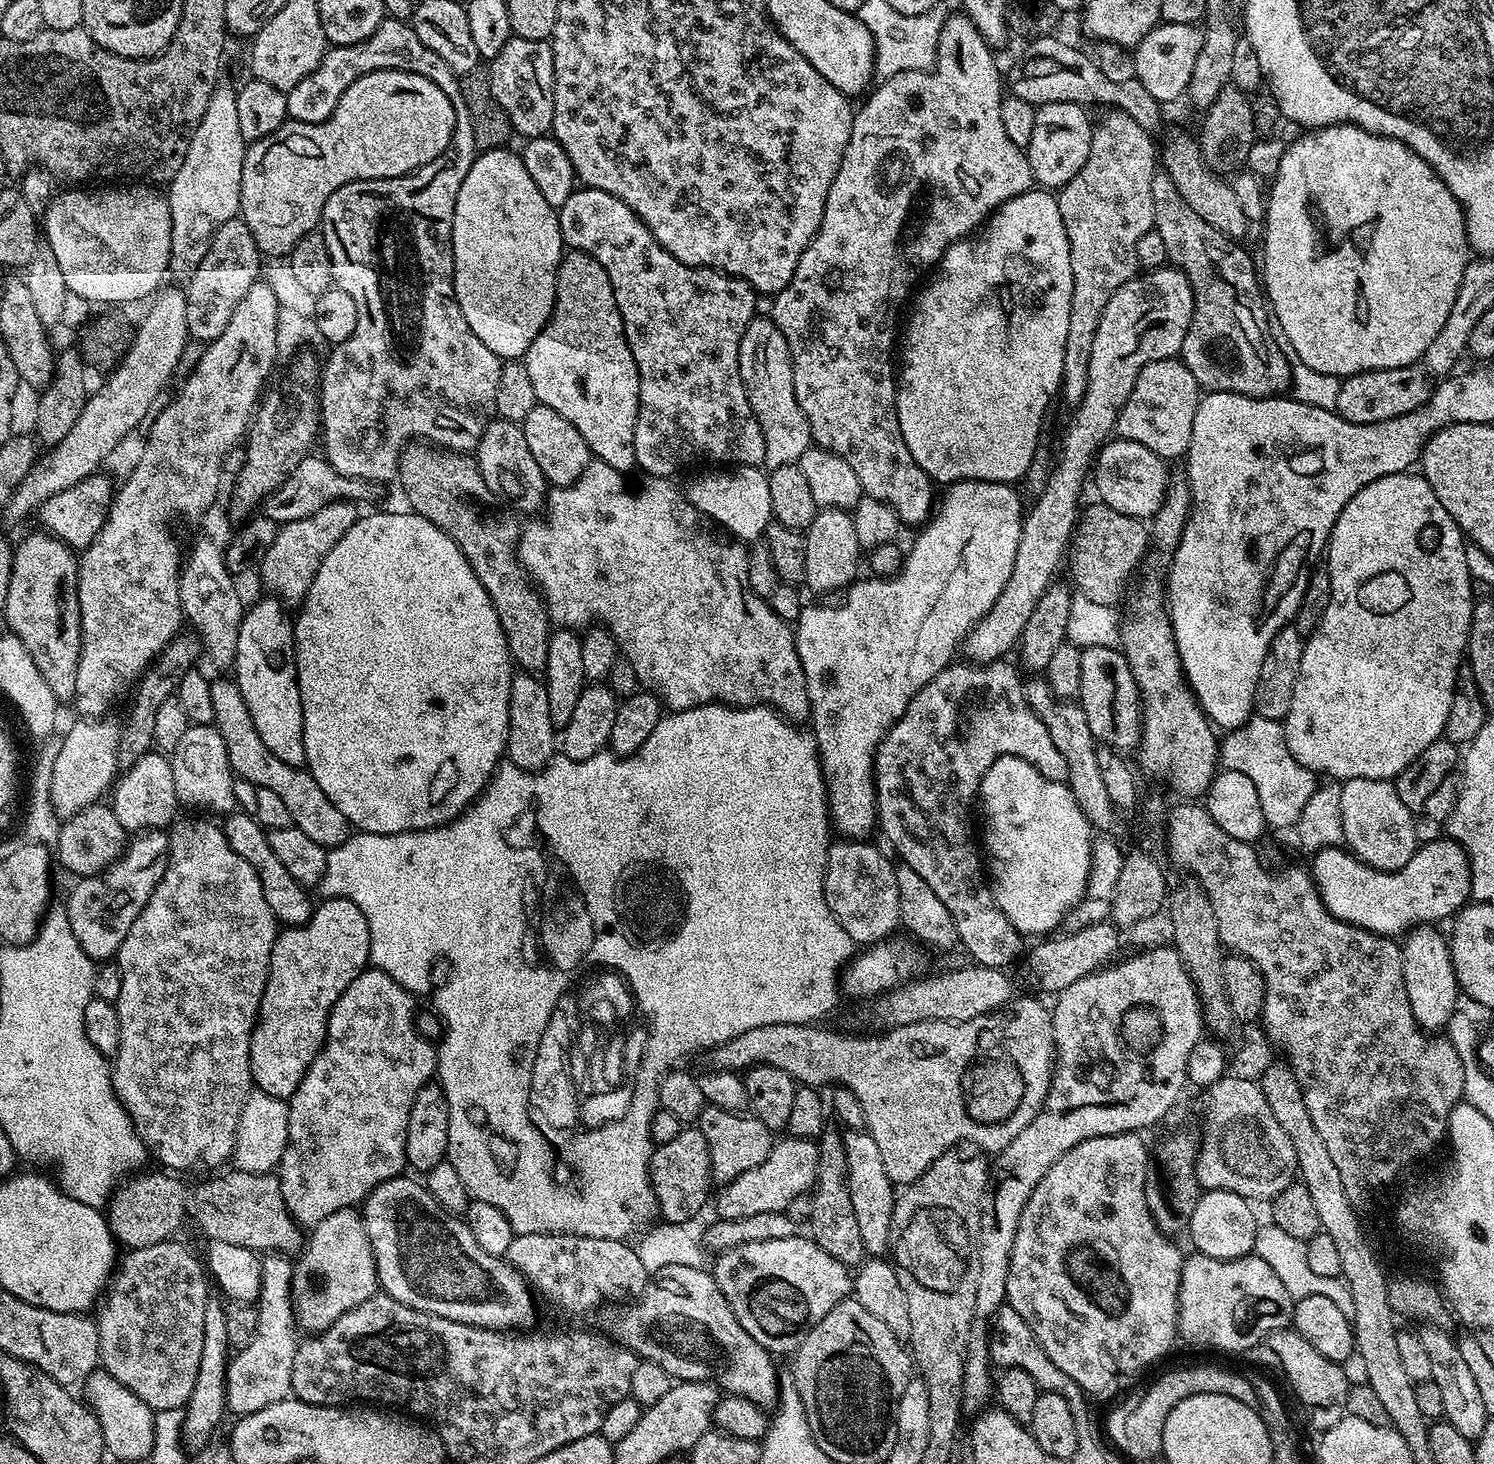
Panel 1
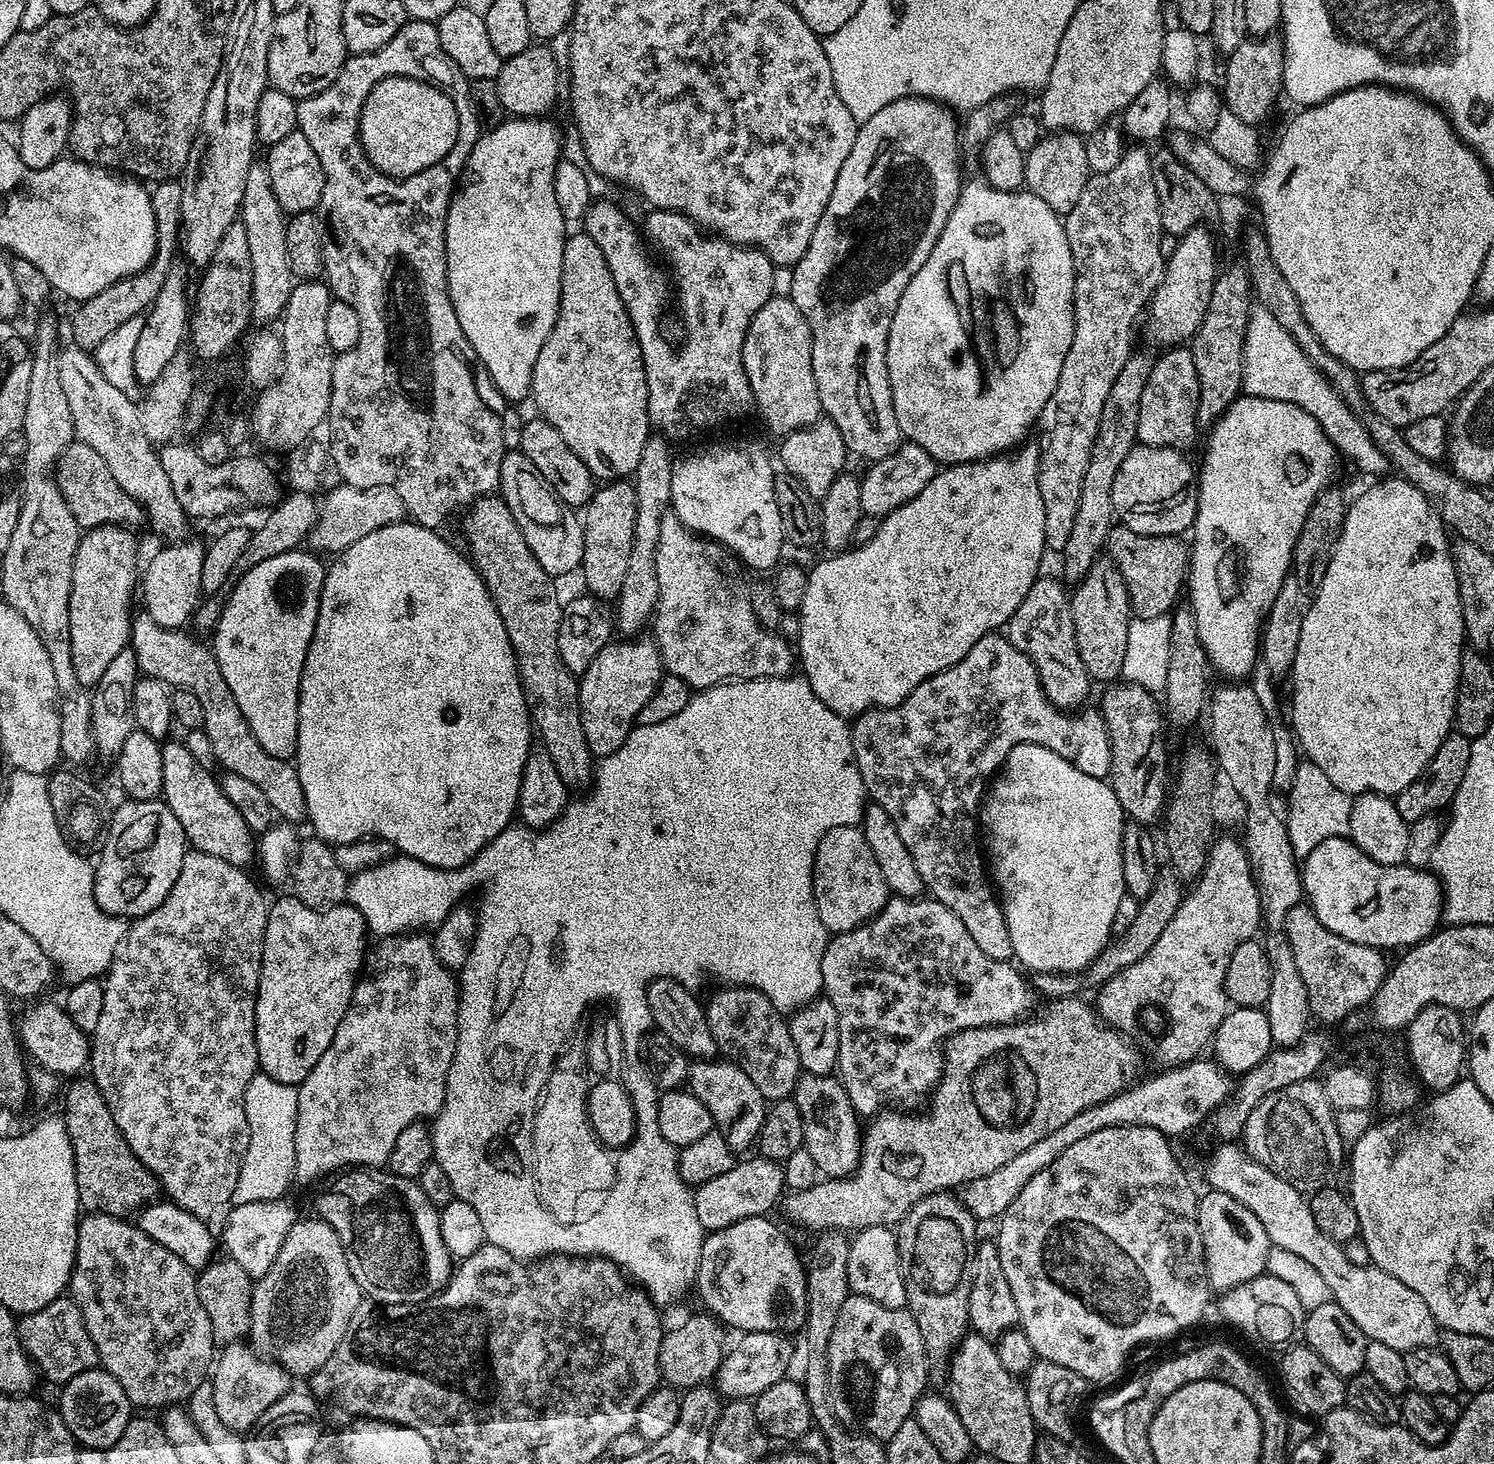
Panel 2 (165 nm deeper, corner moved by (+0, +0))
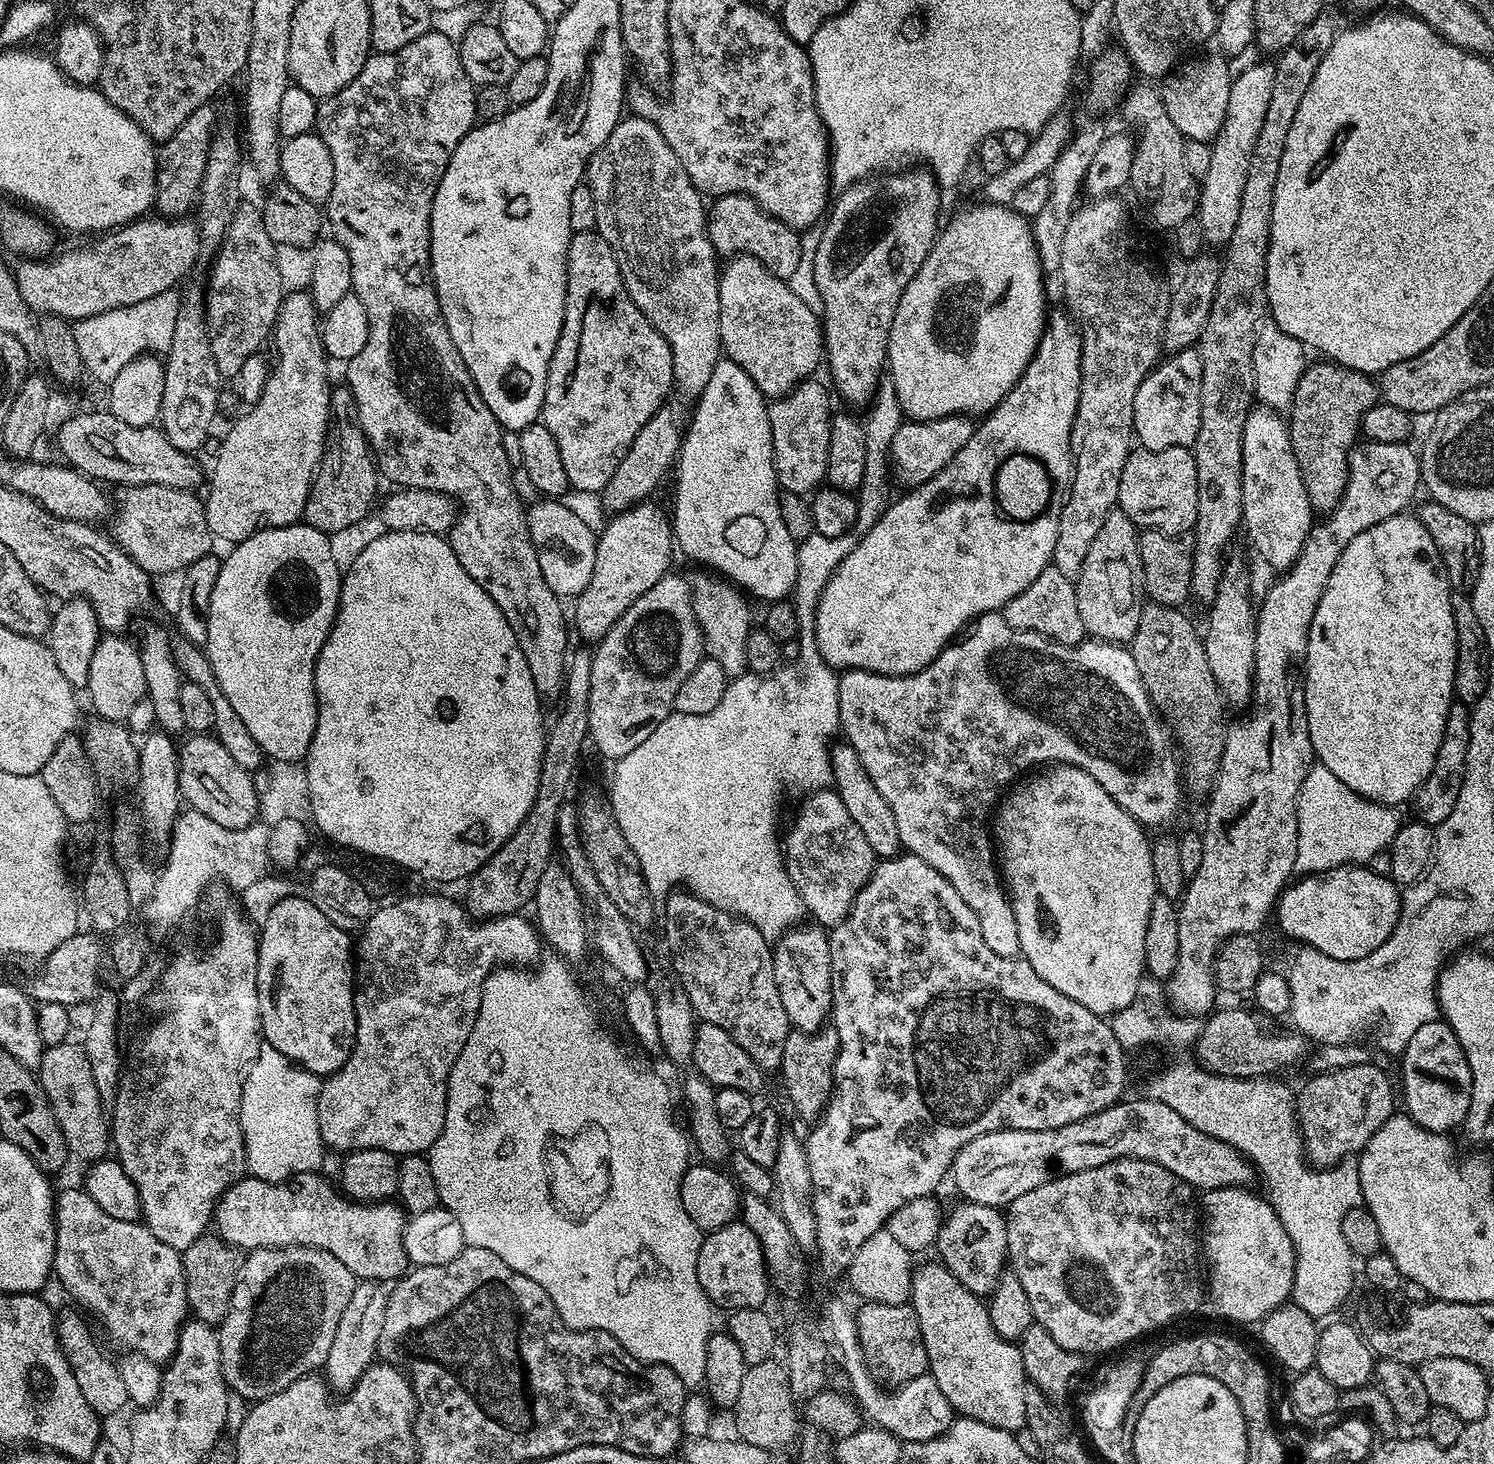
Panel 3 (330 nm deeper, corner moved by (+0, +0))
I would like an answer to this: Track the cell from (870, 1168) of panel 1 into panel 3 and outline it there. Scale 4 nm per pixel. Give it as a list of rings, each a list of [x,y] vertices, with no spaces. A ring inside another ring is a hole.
[[[824,1026],[816,1032],[792,1030],[788,1033],[778,1072],[784,1075],[784,1088],[793,1110],[807,1122],[819,1120],[832,1097],[832,1067],[839,1049],[840,1039],[832,1026]]]

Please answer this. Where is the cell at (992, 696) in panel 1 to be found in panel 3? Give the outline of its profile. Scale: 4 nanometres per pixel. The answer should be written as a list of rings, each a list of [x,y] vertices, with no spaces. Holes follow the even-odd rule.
[[[988,612],[977,618],[967,634],[961,635],[947,648],[943,648],[938,658],[934,658],[934,662],[930,662],[920,672],[909,676],[883,676],[877,672],[854,668],[845,671],[836,685],[840,732],[847,744],[858,754],[858,758],[862,758],[862,766],[866,766],[866,774],[870,774],[874,786],[878,786],[878,794],[882,794],[882,798],[890,802],[903,851],[922,858],[922,862],[930,862],[930,866],[934,866],[934,870],[938,870],[938,874],[942,874],[942,878],[946,878],[946,882],[950,882],[950,886],[958,890],[962,902],[966,902],[966,906],[974,910],[974,918],[978,918],[978,926],[982,929],[982,938],[986,938],[986,946],[990,946],[994,954],[1002,954],[1002,958],[1019,957],[1020,943],[1012,901],[1009,900],[1002,883],[1002,876],[994,859],[994,844],[990,839],[990,817],[998,803],[998,793],[1007,789],[1021,774],[1037,766],[1072,764],[1076,768],[1086,770],[1086,774],[1090,774],[1090,778],[1094,778],[1094,782],[1098,782],[1098,786],[1102,786],[1102,790],[1106,790],[1106,794],[1110,794],[1110,798],[1114,798],[1114,802],[1118,802],[1118,806],[1122,806],[1122,810],[1139,820],[1141,825],[1149,829],[1158,828],[1156,830],[1163,829],[1163,824],[1171,825],[1176,820],[1172,808],[1152,808],[1152,812],[1148,812],[1148,800],[1144,800],[1144,796],[1148,796],[1148,788],[1128,788],[1128,784],[1136,784],[1136,780],[1128,780],[1128,712],[1144,708],[1144,703],[1148,700],[1144,679],[1138,674],[1138,666],[1134,666],[1134,658],[1125,645],[1095,638],[1086,638],[1075,646],[1059,644],[1037,632],[1010,626],[1010,622],[1006,622],[1000,612]]]

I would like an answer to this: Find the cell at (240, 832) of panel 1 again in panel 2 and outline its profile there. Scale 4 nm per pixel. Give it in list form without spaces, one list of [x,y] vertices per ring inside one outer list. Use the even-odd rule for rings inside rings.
[[[168,738],[162,744],[162,799],[174,810],[187,843],[195,851],[220,856],[245,870],[257,863],[257,837],[238,814],[238,806],[226,798],[219,779],[200,765],[200,760],[180,740]]]

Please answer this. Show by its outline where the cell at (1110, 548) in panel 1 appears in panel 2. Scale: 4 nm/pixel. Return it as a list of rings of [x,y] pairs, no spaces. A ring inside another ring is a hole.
[[[1123,526],[1113,527],[1108,534],[1108,542],[1106,545],[1107,555],[1116,563],[1116,569],[1122,574],[1122,578],[1126,582],[1126,590],[1128,597],[1132,603],[1132,611],[1139,618],[1158,618],[1159,616],[1169,615],[1177,607],[1178,601],[1181,599],[1182,589],[1186,584],[1188,575],[1188,557],[1190,548],[1187,543],[1183,544],[1180,536],[1147,536],[1146,534],[1138,534],[1134,530]]]

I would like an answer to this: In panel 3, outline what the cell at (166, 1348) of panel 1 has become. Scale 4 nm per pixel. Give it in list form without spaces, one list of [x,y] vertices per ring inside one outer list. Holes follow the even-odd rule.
[[[80,1186],[64,1188],[61,1192],[59,1189],[54,1196],[54,1211],[56,1213],[56,1249],[54,1250],[52,1266],[55,1279],[60,1279],[61,1286],[81,1304],[81,1306],[79,1305],[81,1309],[89,1308],[100,1319],[100,1324],[104,1327],[105,1334],[118,1347],[124,1348],[120,1350],[127,1350],[129,1353],[145,1356],[161,1366],[167,1365],[168,1361],[176,1354],[180,1331],[184,1329],[184,1325],[190,1316],[188,1299],[186,1298],[184,1261],[181,1253],[176,1252],[170,1246],[166,1246],[166,1242],[161,1242],[158,1238],[154,1238],[152,1231],[143,1222],[121,1222],[118,1218],[110,1218],[110,1214],[106,1214],[106,1210],[102,1210],[102,1206],[98,1206],[98,1202],[94,1202],[94,1198],[90,1198],[90,1194],[85,1192],[83,1187]]]

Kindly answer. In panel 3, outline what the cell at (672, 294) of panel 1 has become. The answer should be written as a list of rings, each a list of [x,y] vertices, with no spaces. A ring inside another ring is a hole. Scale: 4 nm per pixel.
[[[741,192],[715,197],[707,209],[708,237],[721,257],[731,258],[747,254],[758,258],[762,266],[774,273],[779,280],[787,280],[798,267],[801,233],[778,218],[766,214],[750,197]]]

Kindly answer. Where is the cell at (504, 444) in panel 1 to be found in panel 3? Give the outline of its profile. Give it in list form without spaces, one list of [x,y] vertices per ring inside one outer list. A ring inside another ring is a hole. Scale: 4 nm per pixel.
[[[540,498],[537,504],[527,509],[530,538],[534,542],[534,550],[538,554],[538,566],[542,566],[542,578],[546,578],[546,586],[554,590],[554,594],[561,598],[575,598],[586,590],[590,582],[590,574],[594,574],[594,558],[596,557],[597,533],[575,512],[567,508],[564,502],[556,498]]]

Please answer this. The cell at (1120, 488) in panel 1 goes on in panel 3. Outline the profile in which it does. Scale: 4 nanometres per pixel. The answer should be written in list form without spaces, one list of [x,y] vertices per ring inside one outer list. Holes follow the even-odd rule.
[[[1171,448],[1170,450],[1133,450],[1128,455],[1126,466],[1122,466],[1122,478],[1118,482],[1119,511],[1125,512],[1132,523],[1140,530],[1164,532],[1168,536],[1179,537],[1180,532],[1195,529],[1198,514],[1198,470],[1195,455],[1187,448]]]

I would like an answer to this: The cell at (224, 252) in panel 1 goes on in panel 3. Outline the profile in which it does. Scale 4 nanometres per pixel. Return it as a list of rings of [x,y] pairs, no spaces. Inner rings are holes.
[[[237,203],[236,212],[230,218],[224,240],[214,253],[216,261],[212,264],[212,273],[208,276],[208,288],[204,298],[204,317],[208,323],[210,350],[214,350],[214,366],[218,366],[221,377],[236,376],[248,364],[248,359],[263,346],[269,343],[276,326],[276,316],[280,313],[280,304],[286,293],[278,278],[275,252],[277,245],[266,234],[264,213],[252,204]]]

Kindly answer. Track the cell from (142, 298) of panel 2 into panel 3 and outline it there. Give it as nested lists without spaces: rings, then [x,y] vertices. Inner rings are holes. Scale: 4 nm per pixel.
[[[211,103],[204,104],[194,114],[186,118],[166,141],[161,143],[157,153],[155,176],[154,208],[165,219],[181,219],[194,207],[198,200],[200,183],[206,170],[208,151],[212,145],[212,138],[217,131],[216,112]],[[189,210],[189,212],[187,212]]]

